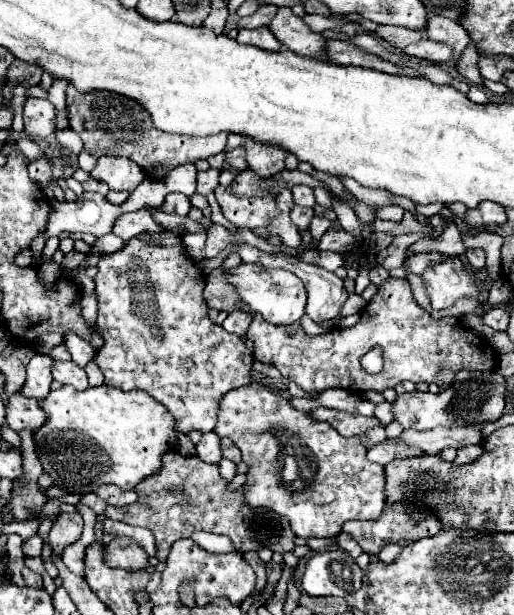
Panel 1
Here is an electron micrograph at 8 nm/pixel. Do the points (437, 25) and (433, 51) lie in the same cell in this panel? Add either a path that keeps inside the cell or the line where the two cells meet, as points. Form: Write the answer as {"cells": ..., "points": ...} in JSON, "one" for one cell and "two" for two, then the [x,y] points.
{"cells":"two","points":[[425,37],[428,37],[431,41],[443,42],[445,45],[451,46],[451,49],[453,49],[453,55],[451,57],[450,62]]}

